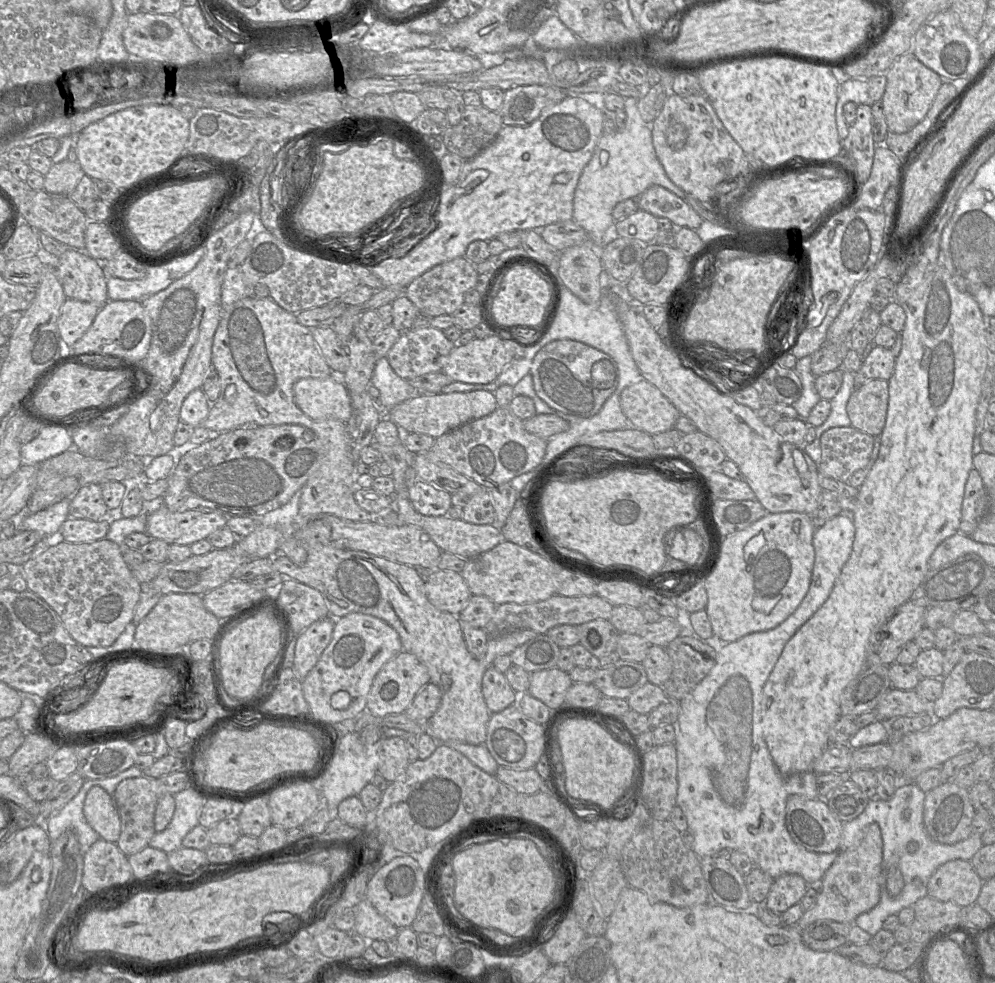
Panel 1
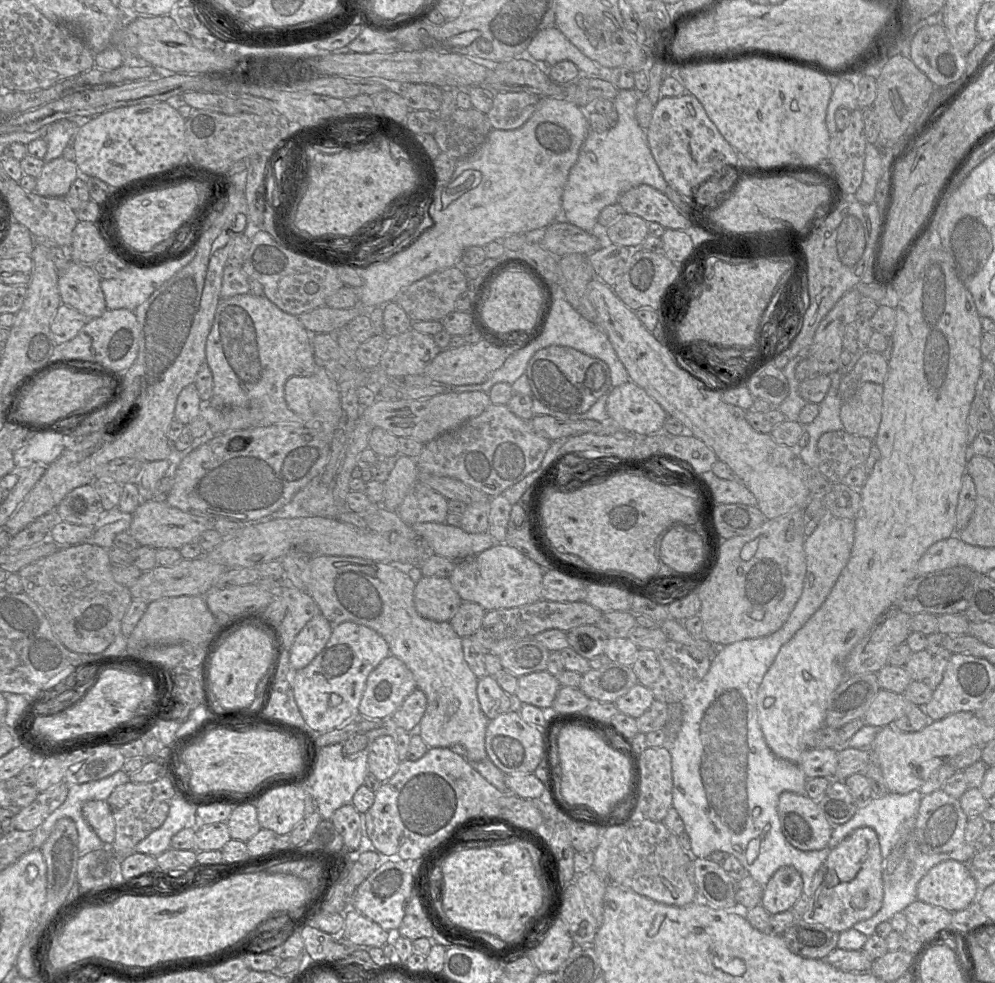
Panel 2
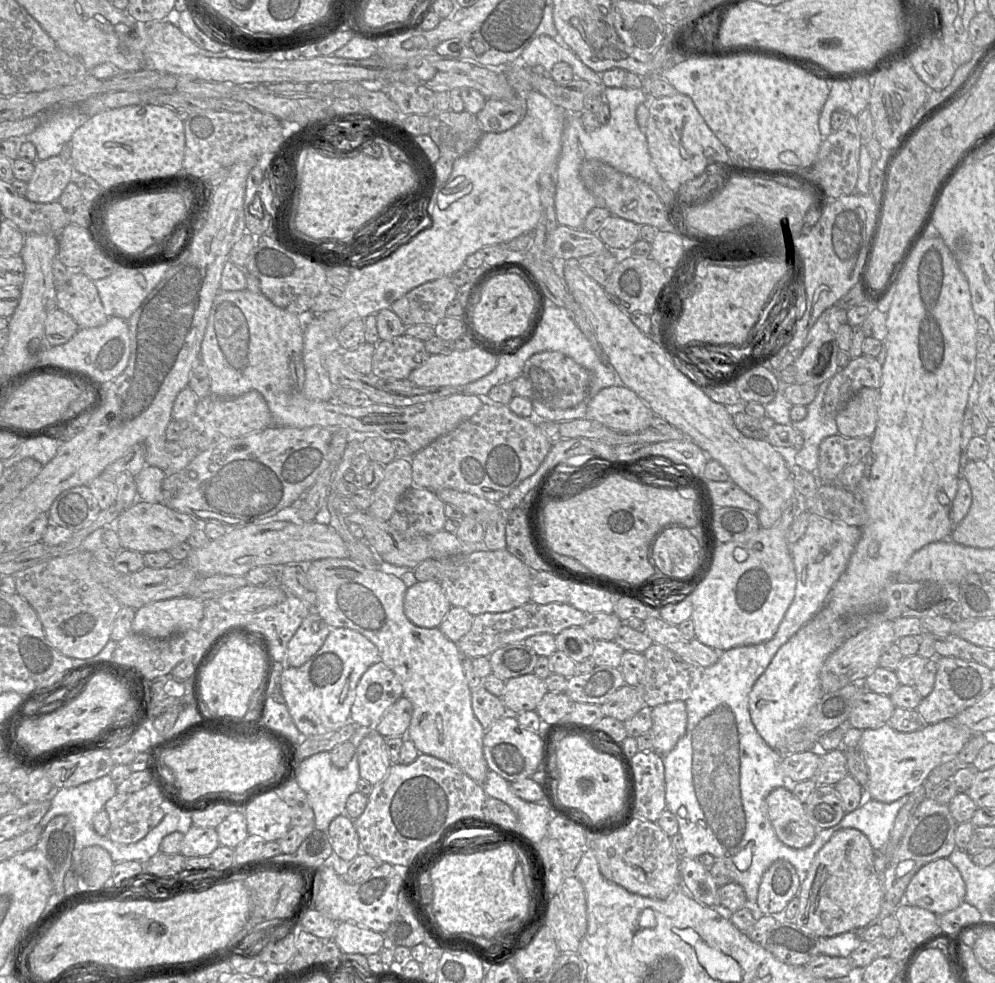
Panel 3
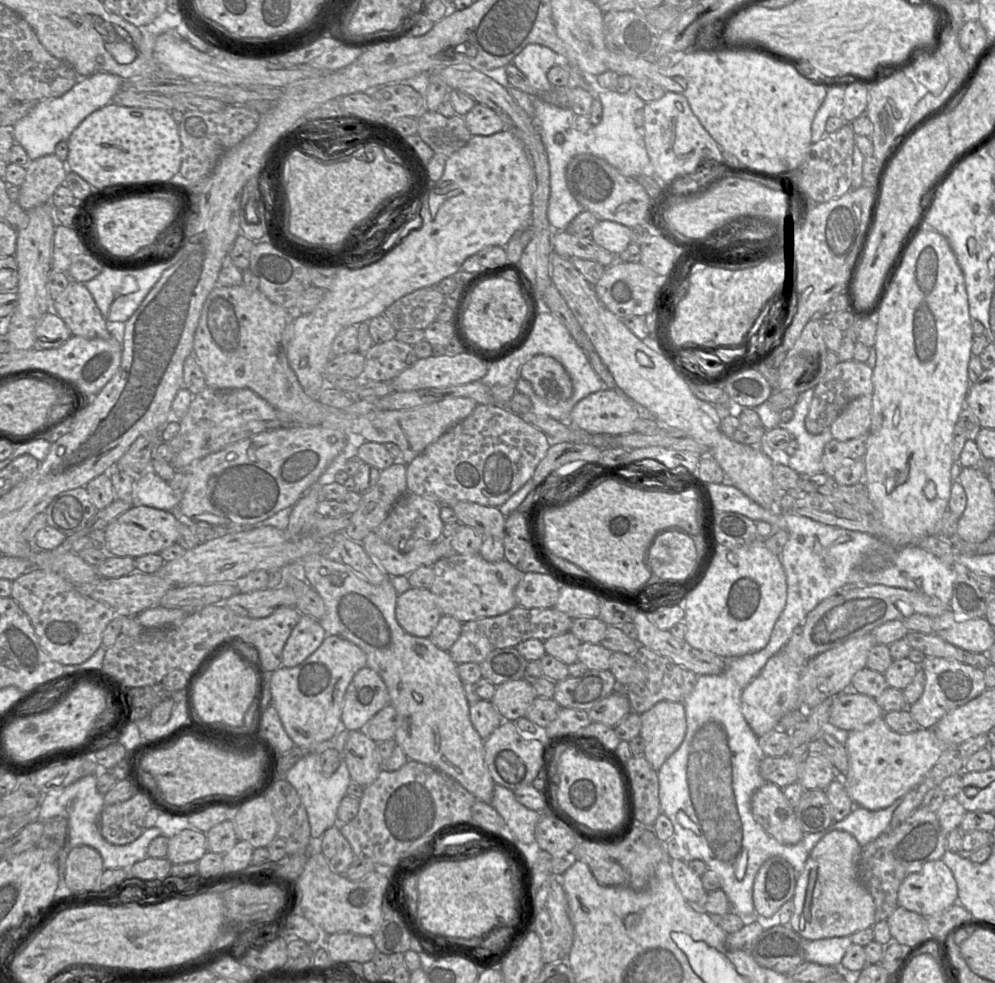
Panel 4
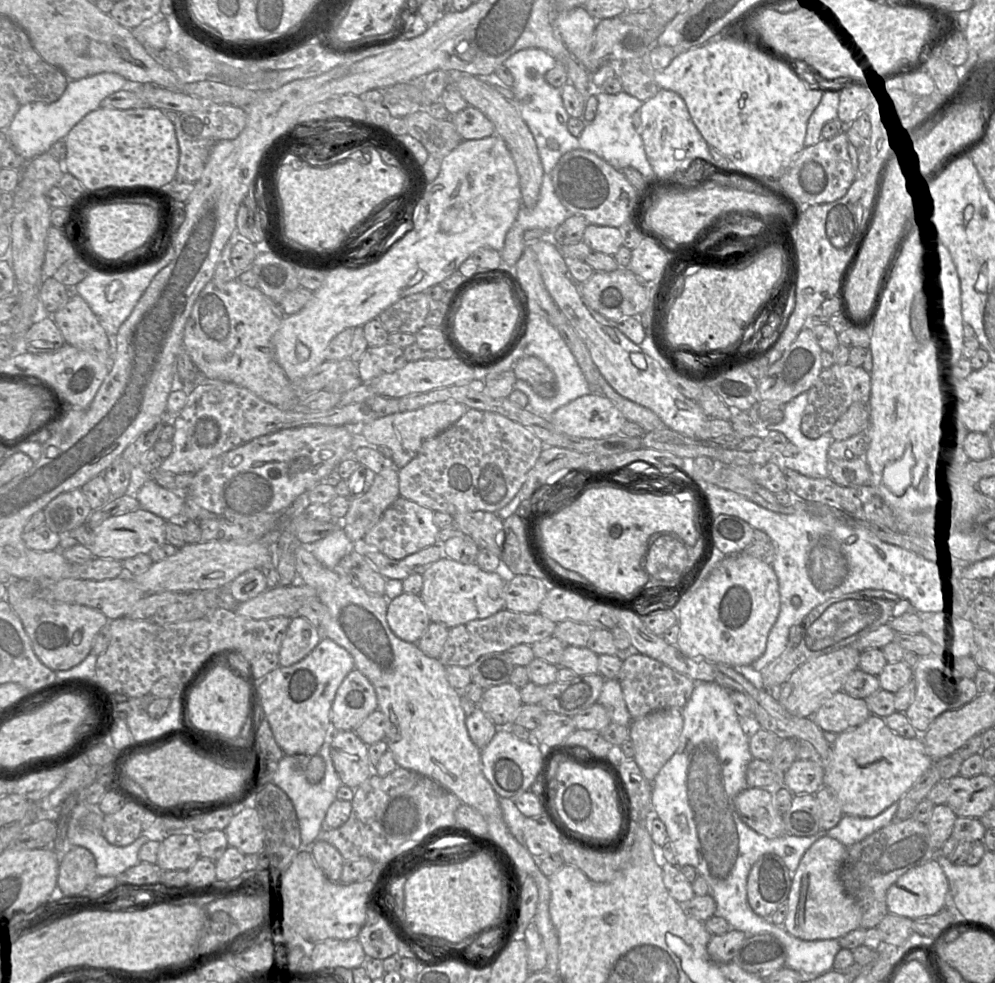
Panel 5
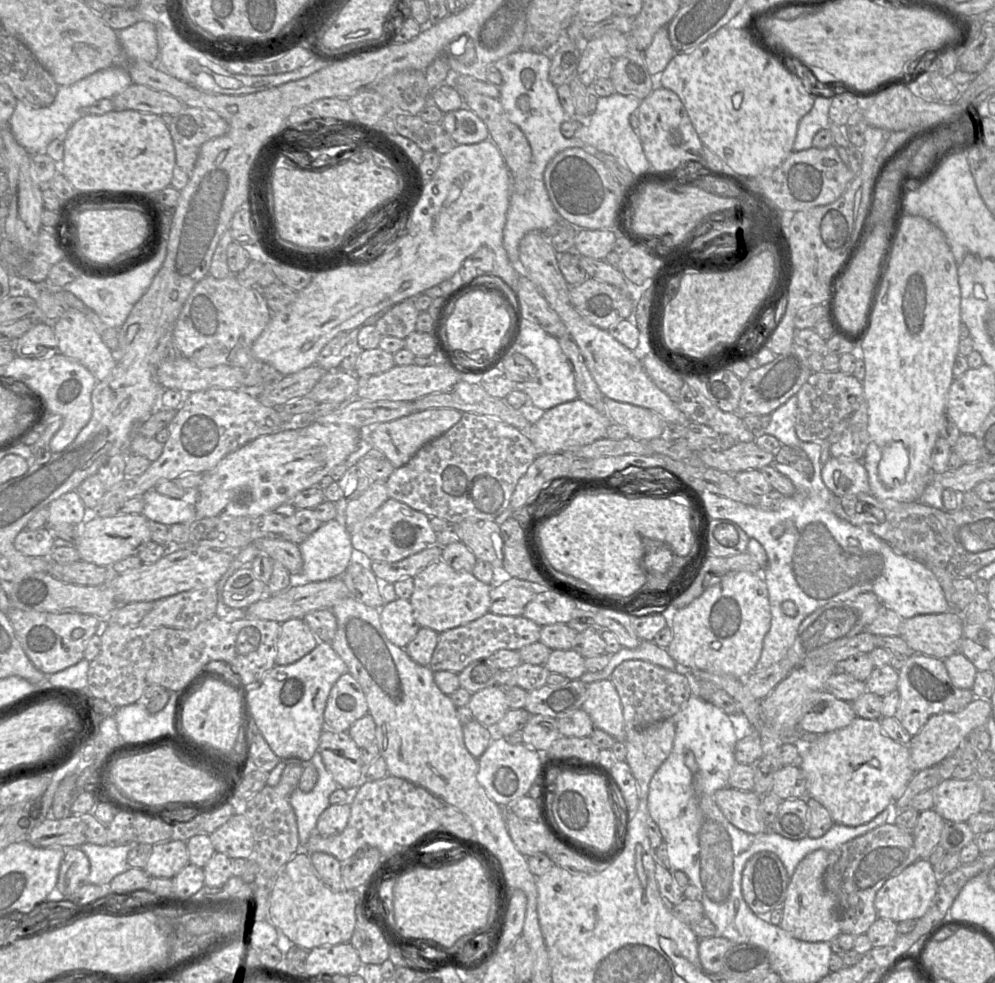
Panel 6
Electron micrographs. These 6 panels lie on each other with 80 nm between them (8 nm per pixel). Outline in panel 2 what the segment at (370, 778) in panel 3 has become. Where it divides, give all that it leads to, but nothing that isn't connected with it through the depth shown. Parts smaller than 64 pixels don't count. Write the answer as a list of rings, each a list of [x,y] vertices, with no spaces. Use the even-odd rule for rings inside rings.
[[[380,736],[370,743],[368,771],[381,782],[396,773],[400,762],[392,736]]]

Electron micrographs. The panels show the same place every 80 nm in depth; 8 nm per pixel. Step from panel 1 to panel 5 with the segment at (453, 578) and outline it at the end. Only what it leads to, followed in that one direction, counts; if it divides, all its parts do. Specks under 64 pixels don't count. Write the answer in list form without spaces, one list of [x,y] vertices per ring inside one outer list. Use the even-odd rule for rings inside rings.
[[[405,592],[389,600],[386,618],[392,632],[410,643],[416,643],[431,623],[419,594]]]

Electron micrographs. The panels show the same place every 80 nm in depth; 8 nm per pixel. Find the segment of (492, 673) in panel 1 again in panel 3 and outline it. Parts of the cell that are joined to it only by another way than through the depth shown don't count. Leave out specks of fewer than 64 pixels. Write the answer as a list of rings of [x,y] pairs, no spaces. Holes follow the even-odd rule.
[[[476,686],[471,692],[474,715],[485,730],[508,714],[502,699],[489,693],[483,686]]]

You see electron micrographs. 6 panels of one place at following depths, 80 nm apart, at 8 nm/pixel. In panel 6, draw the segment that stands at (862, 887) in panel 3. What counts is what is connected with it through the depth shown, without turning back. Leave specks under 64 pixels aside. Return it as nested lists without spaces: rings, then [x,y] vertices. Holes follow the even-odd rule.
[[[818,849],[810,852],[799,862],[790,878],[779,926],[796,939],[807,942],[829,942],[841,933],[837,901],[825,889],[823,883],[828,858],[827,850]]]

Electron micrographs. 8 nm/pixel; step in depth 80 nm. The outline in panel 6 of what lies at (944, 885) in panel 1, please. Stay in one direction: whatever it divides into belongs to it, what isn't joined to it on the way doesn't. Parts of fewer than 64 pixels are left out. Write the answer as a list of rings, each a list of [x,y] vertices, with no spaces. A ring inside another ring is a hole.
[[[917,859],[898,875],[888,879],[878,890],[874,906],[878,917],[895,922],[922,917],[931,906],[938,889],[938,879],[933,865],[927,859]]]

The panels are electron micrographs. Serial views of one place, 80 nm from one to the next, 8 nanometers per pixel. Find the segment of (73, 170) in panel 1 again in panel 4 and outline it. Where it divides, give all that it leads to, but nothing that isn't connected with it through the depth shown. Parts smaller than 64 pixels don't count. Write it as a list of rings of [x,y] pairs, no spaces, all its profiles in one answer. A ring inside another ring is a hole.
[[[55,154],[30,160],[23,184],[20,186],[18,201],[26,211],[50,203],[55,190],[64,183],[68,168]]]

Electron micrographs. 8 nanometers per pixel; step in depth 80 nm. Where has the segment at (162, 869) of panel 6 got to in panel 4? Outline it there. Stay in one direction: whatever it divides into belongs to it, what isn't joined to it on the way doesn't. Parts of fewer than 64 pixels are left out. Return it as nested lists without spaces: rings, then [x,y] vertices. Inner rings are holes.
[[[184,829],[169,838],[166,858],[173,864],[198,862],[208,851],[206,833]]]

